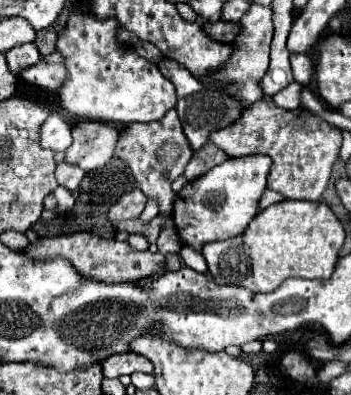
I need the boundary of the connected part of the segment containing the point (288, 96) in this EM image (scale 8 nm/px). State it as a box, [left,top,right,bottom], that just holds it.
[273,81,301,110]

